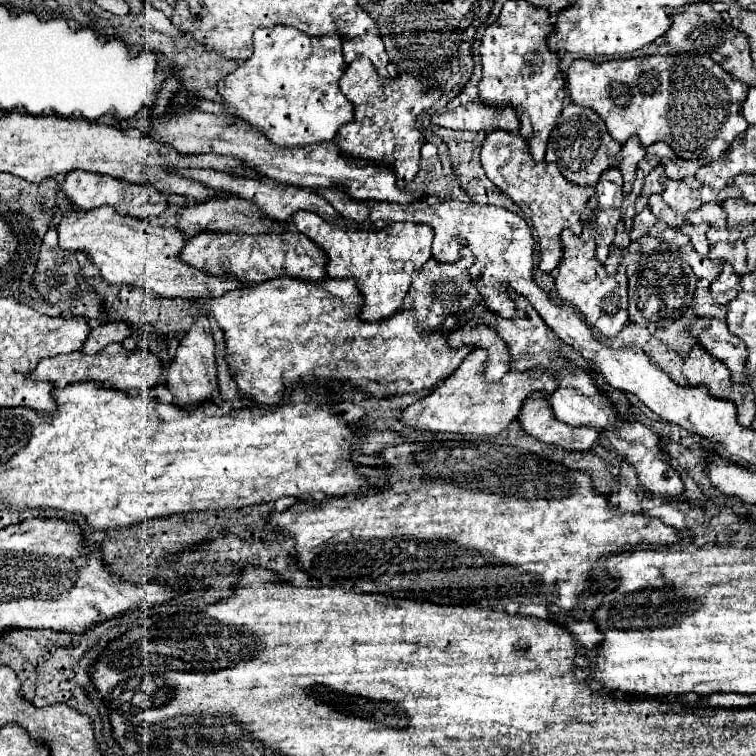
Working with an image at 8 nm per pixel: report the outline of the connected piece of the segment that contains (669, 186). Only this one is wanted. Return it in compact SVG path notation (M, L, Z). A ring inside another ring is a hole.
M665 175L661 177L663 181L663 201L677 213L689 213L689 211L695 211L701 201L693 199L691 197L691 189L683 183L683 181L673 181L673 179L667 179Z

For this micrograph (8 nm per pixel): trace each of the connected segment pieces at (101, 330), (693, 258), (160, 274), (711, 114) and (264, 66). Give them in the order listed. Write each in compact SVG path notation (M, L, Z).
M105 323L105 325L99 325L95 329L91 329L87 341L83 343L83 353L97 353L101 347L109 345L109 343L117 343L121 341L123 337L129 337L131 335L131 327L127 327L125 323Z
M685 245L685 247L681 249L681 253L683 253L683 259L691 265L693 273L695 273L695 277L697 277L699 281L709 281L709 283L713 283L713 281L719 277L719 273L721 273L721 263L719 263L719 261L711 261L711 259L707 259L707 257L697 255L691 245Z
M95 207L91 211L73 209L61 217L57 223L57 233L59 247L71 253L89 255L109 285L133 285L157 297L181 297L189 301L225 295L227 291L243 285L241 281L213 277L179 261L177 257L185 245L185 239L181 239L181 233L175 227L171 229L149 221L123 217L113 207Z
M651 55L637 59L613 59L605 63L577 59L567 71L567 89L575 105L593 109L605 121L609 135L617 143L625 145L631 137L639 137L641 147L665 141L679 159L703 159L709 163L717 161L735 141L735 137L749 127L741 115L749 87L745 87L745 83L737 83L737 79L731 79L731 75L727 75L727 71L723 71L717 63L701 55Z
M291 27L257 29L253 35L253 55L233 73L217 83L217 93L227 107L235 109L235 115L257 127L265 137L279 147L303 147L321 141L333 141L337 131L353 119L353 105L339 91L339 77L345 73L341 43L335 33L323 37L309 37Z

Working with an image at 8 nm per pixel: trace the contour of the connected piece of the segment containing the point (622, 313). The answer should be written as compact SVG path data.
M569 231L561 233L563 257L555 269L555 289L559 299L577 307L585 323L597 329L607 339L613 339L627 325L627 277L625 267L621 265L617 275L609 277L605 267L595 259L595 245L591 241L579 241Z

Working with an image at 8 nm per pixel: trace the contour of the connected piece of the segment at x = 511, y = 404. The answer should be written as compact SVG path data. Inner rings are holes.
M465 359L461 367L441 383L431 395L415 401L413 405L401 411L401 421L407 427L415 427L421 431L447 431L456 434L499 435L517 415L521 403L527 395L535 391L555 391L555 379L551 375L523 375L521 371L509 371L503 379L495 383L487 383L481 377L483 361Z

